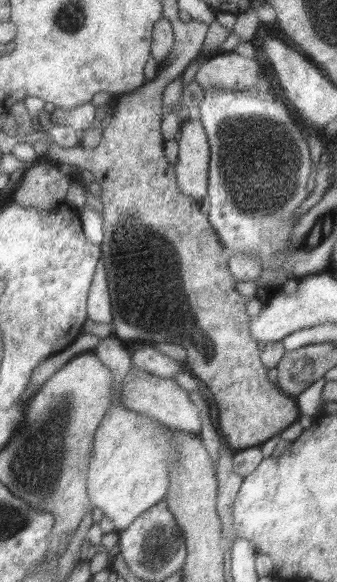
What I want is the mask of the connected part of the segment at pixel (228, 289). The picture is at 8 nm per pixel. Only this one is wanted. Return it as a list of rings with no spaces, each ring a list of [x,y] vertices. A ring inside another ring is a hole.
[[[180,19],[171,23],[174,45],[170,54],[176,52],[176,57],[139,90],[113,98],[114,115],[111,122],[105,126],[96,150],[84,149],[81,145],[70,149],[60,147],[48,130],[35,131],[28,136],[27,141],[35,144],[40,139],[48,139],[49,155],[53,160],[60,165],[72,164],[82,170],[93,171],[96,174],[96,182],[101,185],[101,199],[104,205],[101,212],[102,259],[107,267],[111,306],[114,308],[114,336],[121,340],[146,339],[154,344],[172,342],[183,345],[187,350],[188,370],[204,384],[204,393],[212,395],[218,407],[216,428],[223,441],[236,450],[260,447],[297,422],[302,414],[296,399],[283,393],[276,383],[269,380],[269,370],[262,364],[258,341],[250,335],[251,317],[246,309],[250,299],[236,290],[236,278],[232,277],[228,268],[231,253],[220,242],[216,230],[212,228],[205,204],[194,201],[194,198],[180,192],[176,182],[176,170],[165,157],[165,140],[160,132],[164,88],[201,57],[202,45],[209,30],[208,23],[193,19],[188,23]]]

